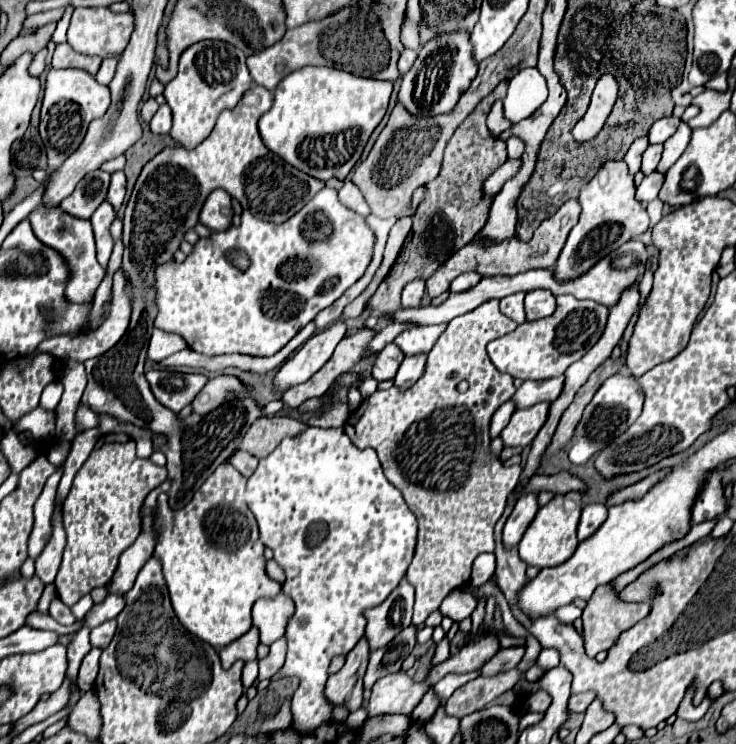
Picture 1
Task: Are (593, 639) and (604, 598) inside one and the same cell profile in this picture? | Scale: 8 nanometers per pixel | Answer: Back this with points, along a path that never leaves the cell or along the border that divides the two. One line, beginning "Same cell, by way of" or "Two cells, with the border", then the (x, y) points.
Same cell, by way of (598, 619)

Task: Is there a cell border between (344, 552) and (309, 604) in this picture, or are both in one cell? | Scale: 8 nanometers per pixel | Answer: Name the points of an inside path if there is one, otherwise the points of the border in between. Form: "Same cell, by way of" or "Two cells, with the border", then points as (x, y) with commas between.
Same cell, by way of (316, 585)

